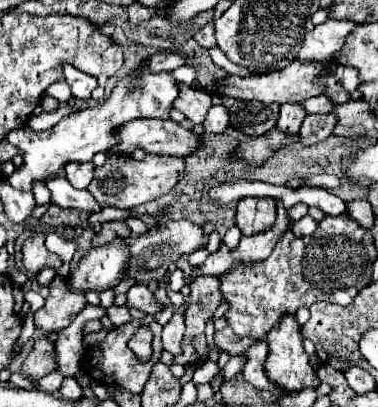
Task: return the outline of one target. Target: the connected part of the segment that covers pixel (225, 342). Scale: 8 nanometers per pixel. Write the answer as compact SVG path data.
M225 327L225 329L221 329L221 331L215 333L215 343L223 351L227 351L229 355L239 355L239 353L247 351L255 343L255 339L241 339L241 337L233 335L231 327Z

